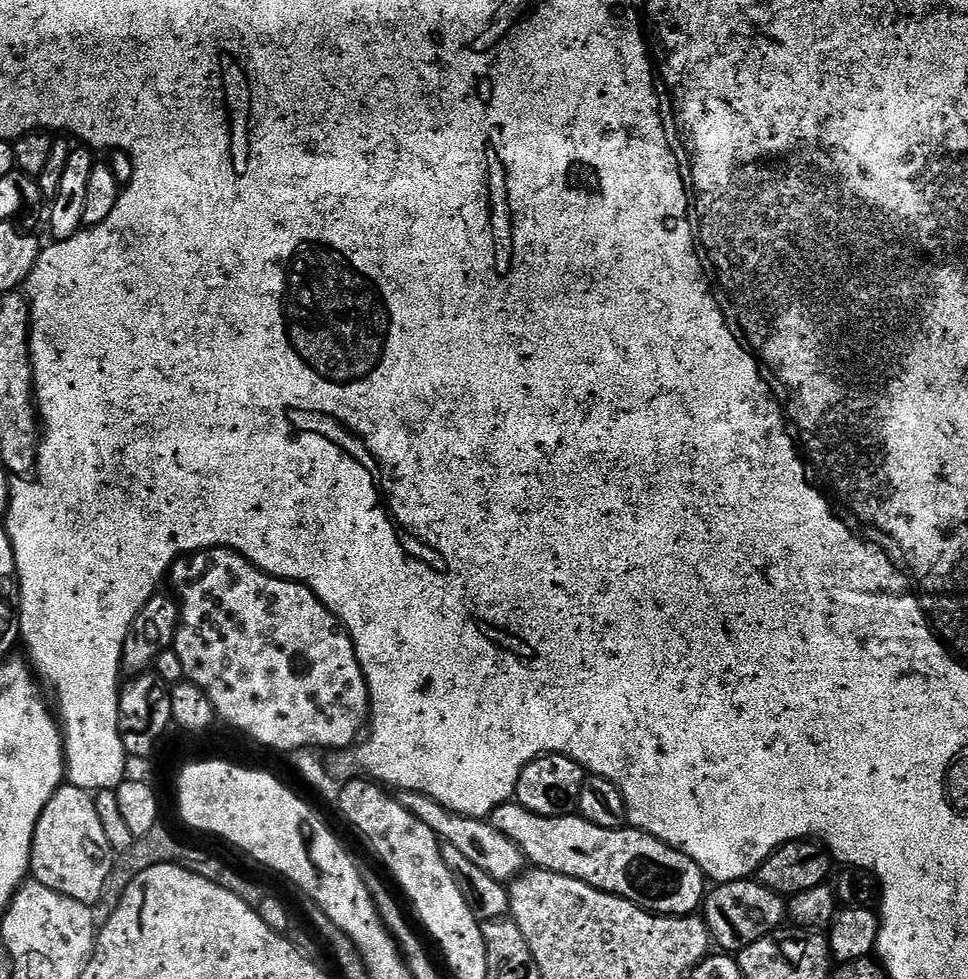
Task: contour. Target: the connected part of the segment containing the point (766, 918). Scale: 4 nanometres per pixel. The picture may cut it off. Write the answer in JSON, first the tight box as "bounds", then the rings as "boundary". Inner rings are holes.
{"bounds":[702,878,786,954],"boundary":[[[754,878],[731,880],[716,884],[707,893],[702,905],[702,915],[717,949],[728,954],[738,954],[754,942],[771,936],[786,920],[786,900],[774,890],[762,886]]]}

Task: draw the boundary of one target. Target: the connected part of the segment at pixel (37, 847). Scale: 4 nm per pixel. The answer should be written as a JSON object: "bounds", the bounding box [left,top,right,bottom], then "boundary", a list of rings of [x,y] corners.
{"bounds":[31,783,114,906],"boundary":[[[65,783],[46,802],[42,818],[38,818],[32,843],[31,875],[42,886],[50,886],[50,890],[66,898],[94,906],[102,898],[102,886],[110,878],[113,863],[114,853],[98,819],[95,795],[87,788]]]}

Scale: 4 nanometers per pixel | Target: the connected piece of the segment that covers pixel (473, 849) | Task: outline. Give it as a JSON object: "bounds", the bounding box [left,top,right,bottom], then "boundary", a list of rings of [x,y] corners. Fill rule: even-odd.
{"bounds":[398,792,525,882],"boundary":[[[400,792],[398,799],[402,806],[406,806],[406,810],[410,810],[410,814],[414,814],[414,818],[426,822],[426,826],[434,830],[434,834],[440,841],[454,846],[454,850],[458,850],[462,858],[470,858],[470,862],[474,862],[478,870],[486,870],[490,878],[501,882],[511,882],[525,871],[524,852],[517,844],[510,842],[510,838],[506,838],[506,834],[499,832],[487,819],[451,812],[449,808],[442,806],[442,802],[434,802],[434,798],[426,794]]]}

